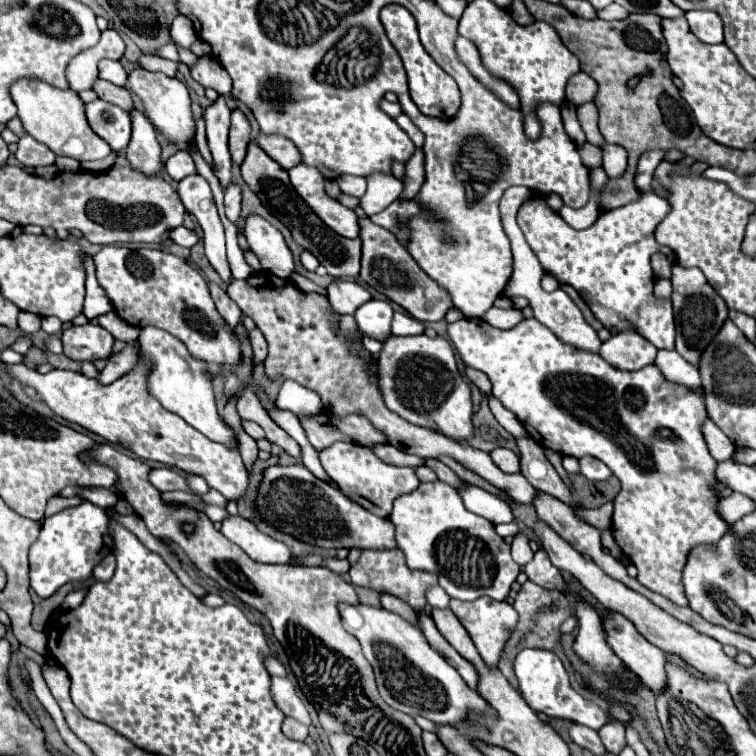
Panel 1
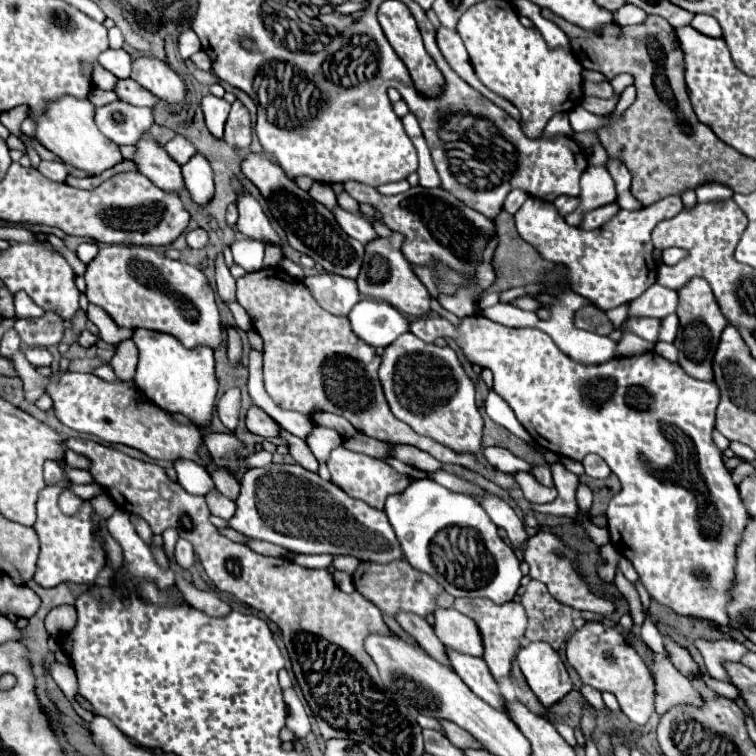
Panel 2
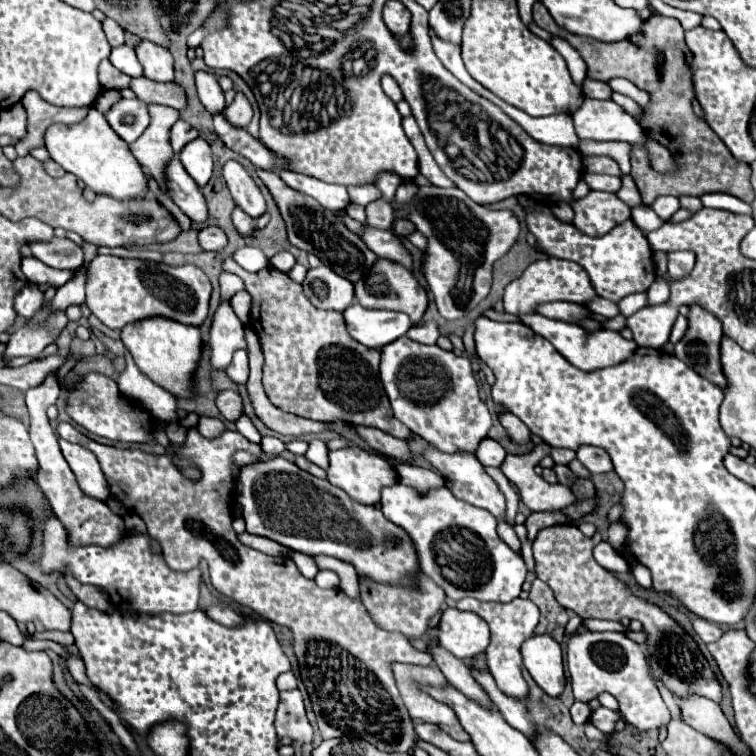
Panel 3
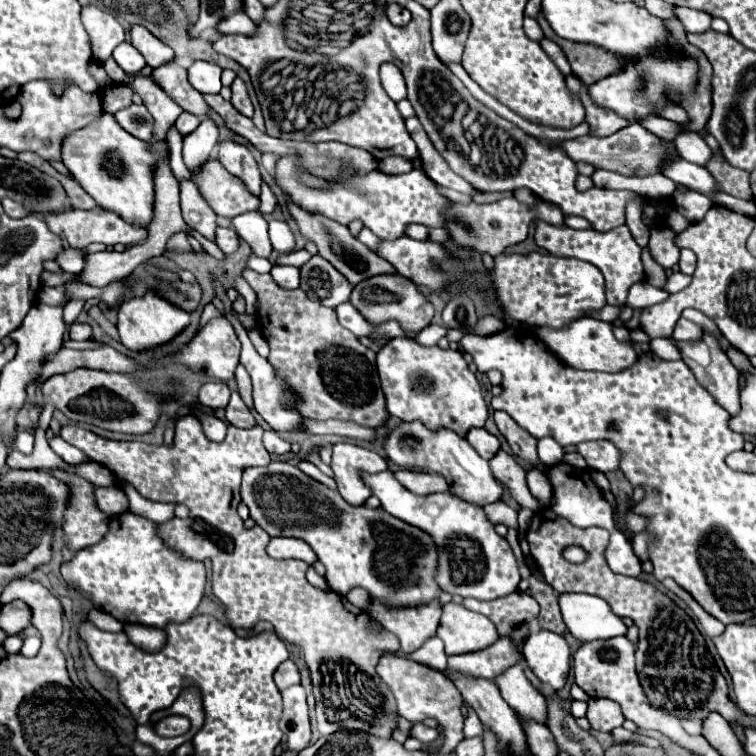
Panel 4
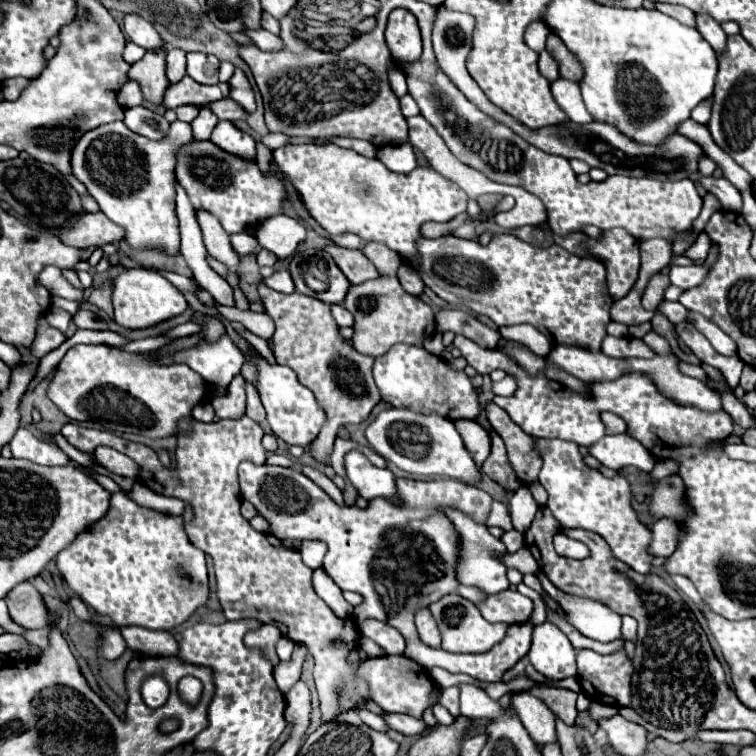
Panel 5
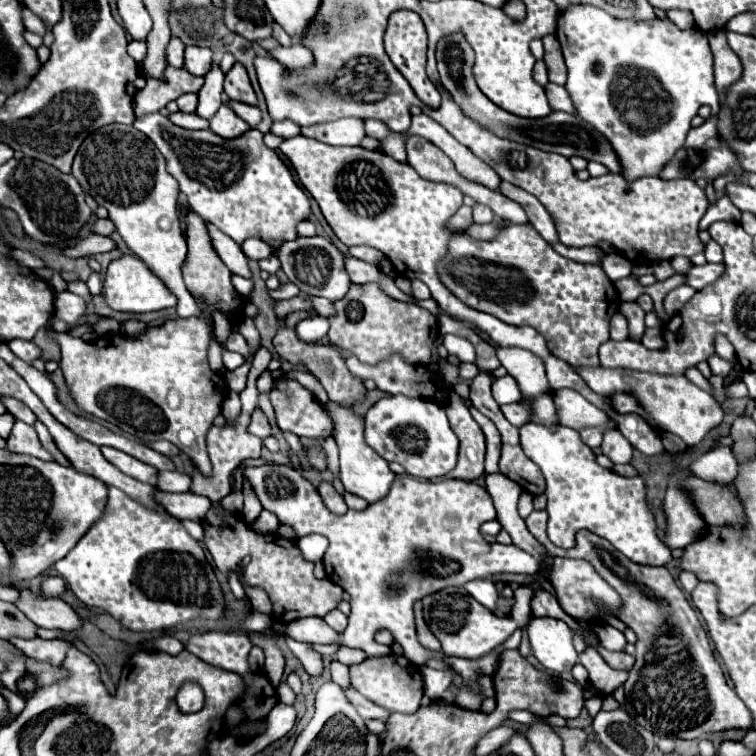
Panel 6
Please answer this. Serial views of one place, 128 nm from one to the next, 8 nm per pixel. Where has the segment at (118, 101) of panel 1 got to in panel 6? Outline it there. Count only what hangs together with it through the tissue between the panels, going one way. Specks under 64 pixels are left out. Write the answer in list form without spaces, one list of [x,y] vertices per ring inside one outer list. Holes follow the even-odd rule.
[[[172,38],[166,48],[166,56],[168,56],[170,66],[174,66],[174,68],[184,66],[184,44],[178,42],[178,38]],[[232,100],[228,102],[228,106],[236,112],[236,116],[240,116],[246,124],[250,124],[250,128],[254,128],[262,118],[260,108],[256,108],[256,106],[248,106],[244,102],[232,102]]]

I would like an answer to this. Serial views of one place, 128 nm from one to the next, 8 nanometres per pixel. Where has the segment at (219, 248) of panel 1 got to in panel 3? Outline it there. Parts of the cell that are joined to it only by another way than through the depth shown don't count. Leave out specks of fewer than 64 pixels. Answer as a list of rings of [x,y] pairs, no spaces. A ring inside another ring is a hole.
[[[196,138],[192,140],[180,154],[180,160],[186,168],[186,172],[194,178],[194,182],[202,188],[208,184],[208,180],[212,178],[212,168],[214,168],[214,162],[212,162],[212,150],[210,150],[210,144],[202,138]],[[222,300],[214,314],[214,322],[210,328],[210,344],[210,362],[216,370],[224,370],[232,362],[234,350],[248,348],[248,342],[244,338],[244,324],[238,320],[228,300]]]

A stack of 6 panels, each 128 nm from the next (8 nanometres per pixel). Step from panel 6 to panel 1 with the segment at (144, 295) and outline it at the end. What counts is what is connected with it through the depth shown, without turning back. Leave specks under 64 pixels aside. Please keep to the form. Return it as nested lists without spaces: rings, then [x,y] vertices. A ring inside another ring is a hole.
[[[146,326],[140,330],[140,338],[138,338],[144,356],[154,362],[154,368],[148,376],[148,388],[150,394],[168,410],[178,414],[180,418],[184,418],[184,422],[188,422],[192,428],[196,428],[198,432],[202,432],[206,438],[224,444],[228,448],[236,446],[236,438],[234,432],[224,424],[224,420],[220,418],[218,410],[216,410],[216,402],[214,402],[214,392],[212,392],[212,380],[206,376],[208,374],[208,364],[202,360],[196,360],[190,356],[190,352],[186,350],[186,346],[170,336],[168,332],[154,328],[154,326]]]

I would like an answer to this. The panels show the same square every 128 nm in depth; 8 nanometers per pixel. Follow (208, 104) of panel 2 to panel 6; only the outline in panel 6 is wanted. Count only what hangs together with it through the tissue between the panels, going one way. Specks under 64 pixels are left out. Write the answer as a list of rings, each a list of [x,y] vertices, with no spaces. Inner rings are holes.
[[[188,46],[186,48],[186,64],[184,68],[194,74],[194,76],[206,76],[210,68],[214,66],[214,54],[208,48],[198,48],[198,46]]]

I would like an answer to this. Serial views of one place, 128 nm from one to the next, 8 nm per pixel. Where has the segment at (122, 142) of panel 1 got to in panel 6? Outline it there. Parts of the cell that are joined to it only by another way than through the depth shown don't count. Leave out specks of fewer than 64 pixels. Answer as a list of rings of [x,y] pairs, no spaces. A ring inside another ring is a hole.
[[[160,112],[136,116],[134,128],[144,132],[156,148],[164,154],[168,162],[168,172],[178,180],[180,192],[186,196],[186,202],[192,210],[204,220],[218,226],[224,234],[228,234],[234,242],[242,244],[246,238],[280,238],[280,240],[296,240],[296,224],[310,216],[310,200],[304,190],[294,182],[292,172],[280,160],[280,156],[266,148],[262,142],[262,132],[248,130],[240,138],[224,140],[210,130],[184,130],[174,126],[166,116]]]

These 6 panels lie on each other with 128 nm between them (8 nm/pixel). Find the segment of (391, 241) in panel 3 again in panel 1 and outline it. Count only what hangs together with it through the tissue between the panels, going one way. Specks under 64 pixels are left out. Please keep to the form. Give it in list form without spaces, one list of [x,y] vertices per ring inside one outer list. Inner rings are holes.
[[[300,164],[290,168],[288,172],[296,194],[308,204],[308,208],[312,208],[312,212],[316,212],[316,216],[330,230],[344,238],[358,238],[358,216],[354,214],[354,210],[342,206],[324,192],[324,176],[318,168]]]

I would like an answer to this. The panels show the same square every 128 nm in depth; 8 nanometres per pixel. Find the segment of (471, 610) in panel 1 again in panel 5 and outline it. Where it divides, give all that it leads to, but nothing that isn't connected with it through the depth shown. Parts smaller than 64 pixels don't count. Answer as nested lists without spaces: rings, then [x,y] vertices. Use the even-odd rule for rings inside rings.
[[[506,590],[496,596],[488,596],[484,602],[478,602],[476,606],[488,622],[504,624],[524,624],[530,620],[530,614],[534,610],[532,600],[516,590]],[[516,692],[512,694],[512,708],[516,710],[530,738],[538,746],[556,742],[556,730],[554,730],[556,716],[542,700],[532,696],[530,692]]]

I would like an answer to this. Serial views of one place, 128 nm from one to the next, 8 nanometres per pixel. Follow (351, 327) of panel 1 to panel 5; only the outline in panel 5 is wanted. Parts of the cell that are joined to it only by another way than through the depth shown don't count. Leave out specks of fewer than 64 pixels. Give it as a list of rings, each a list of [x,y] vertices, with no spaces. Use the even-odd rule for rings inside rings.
[[[258,282],[258,294],[266,314],[276,324],[276,332],[272,336],[272,352],[276,362],[290,366],[296,372],[300,384],[310,388],[320,408],[324,408],[326,422],[320,436],[312,442],[312,456],[328,462],[338,428],[342,424],[364,422],[372,408],[380,402],[380,392],[372,378],[374,358],[356,352],[352,344],[340,336],[338,324],[332,320],[328,304],[298,292],[280,294],[268,288],[264,282]]]

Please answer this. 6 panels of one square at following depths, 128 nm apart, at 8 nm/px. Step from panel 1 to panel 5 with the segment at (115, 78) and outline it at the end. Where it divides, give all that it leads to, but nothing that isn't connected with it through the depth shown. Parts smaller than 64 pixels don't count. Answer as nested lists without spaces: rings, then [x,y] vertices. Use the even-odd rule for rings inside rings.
[[[126,42],[124,52],[122,52],[122,58],[124,58],[128,64],[134,64],[134,62],[142,60],[142,56],[144,56],[144,54],[146,54],[146,50],[144,50],[144,48],[136,46],[134,42]]]

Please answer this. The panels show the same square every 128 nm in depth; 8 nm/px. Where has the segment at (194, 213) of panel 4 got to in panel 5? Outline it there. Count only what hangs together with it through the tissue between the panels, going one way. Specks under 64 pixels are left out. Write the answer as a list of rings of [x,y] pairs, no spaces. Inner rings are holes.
[[[196,208],[196,220],[202,228],[204,244],[206,244],[208,254],[214,256],[216,260],[220,260],[222,264],[226,264],[228,268],[236,268],[240,264],[240,256],[232,250],[230,236],[224,232],[218,218],[212,216],[210,212],[204,212],[204,210]]]

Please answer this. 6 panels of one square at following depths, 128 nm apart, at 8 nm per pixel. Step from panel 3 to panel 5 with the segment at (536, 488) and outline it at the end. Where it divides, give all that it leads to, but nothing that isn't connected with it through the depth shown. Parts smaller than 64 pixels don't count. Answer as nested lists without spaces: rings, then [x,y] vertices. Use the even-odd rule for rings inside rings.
[[[490,432],[490,436],[492,436],[492,452],[486,458],[486,462],[482,464],[482,472],[486,476],[490,476],[494,482],[498,482],[502,488],[516,492],[522,484],[520,484],[520,480],[516,480],[516,474],[512,472],[512,466],[508,464],[506,446],[496,432]]]

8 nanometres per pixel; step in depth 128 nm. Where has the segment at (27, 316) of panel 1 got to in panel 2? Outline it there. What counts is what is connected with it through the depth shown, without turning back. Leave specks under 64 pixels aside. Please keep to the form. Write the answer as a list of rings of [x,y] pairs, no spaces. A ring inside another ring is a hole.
[[[46,312],[42,318],[18,318],[16,330],[24,344],[28,346],[54,346],[60,344],[64,334],[64,320],[54,314]]]

